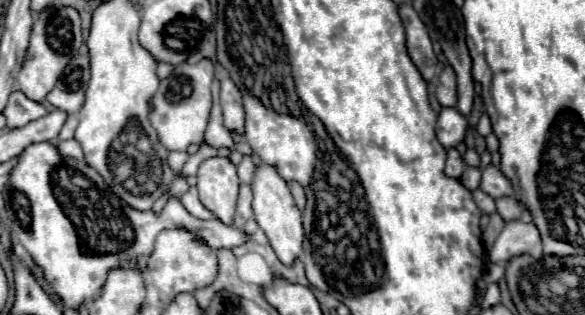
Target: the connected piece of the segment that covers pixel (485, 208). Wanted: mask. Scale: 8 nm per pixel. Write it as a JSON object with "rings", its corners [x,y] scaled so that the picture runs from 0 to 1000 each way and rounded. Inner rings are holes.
{"rings":[[[807,603],[807,629],[810,629],[810,641],[814,641],[814,654],[821,660],[824,679],[841,679],[841,673],[848,673],[844,629],[834,622],[831,610],[824,610],[824,603]]]}

